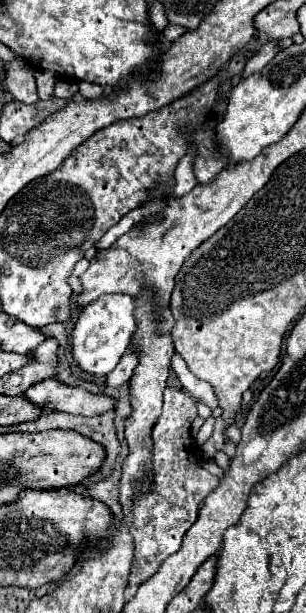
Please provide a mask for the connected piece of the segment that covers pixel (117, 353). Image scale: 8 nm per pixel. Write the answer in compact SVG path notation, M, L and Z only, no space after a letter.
M106 295L96 299L86 311L80 313L78 321L72 329L72 357L74 363L90 375L106 377L120 361L124 351L132 341L132 333L136 331L136 317L134 317L134 297L130 295Z

